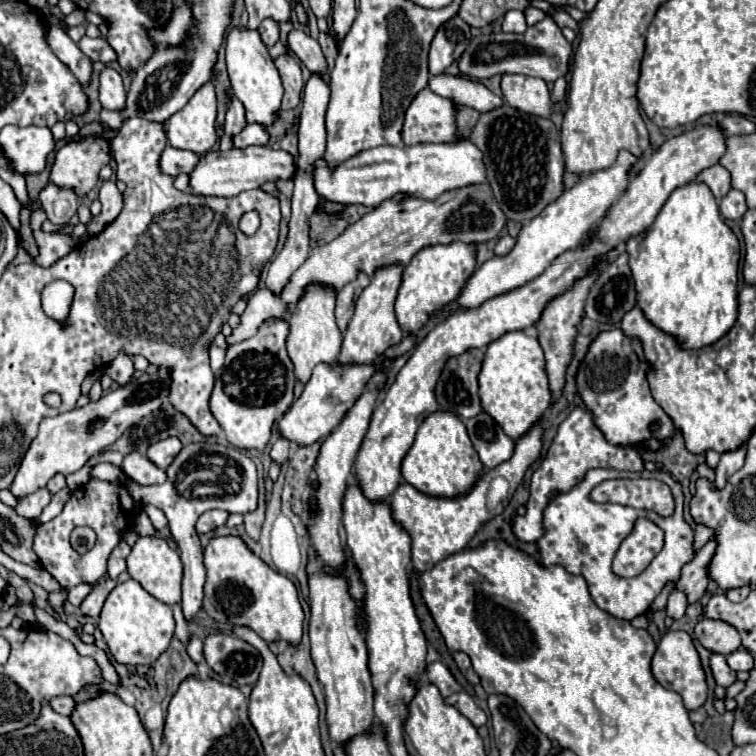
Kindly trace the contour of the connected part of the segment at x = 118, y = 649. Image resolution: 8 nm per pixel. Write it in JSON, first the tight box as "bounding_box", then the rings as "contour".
{"bounding_box":[99,579,175,665],"contour":[[[129,579],[125,583],[117,583],[117,587],[109,593],[101,611],[99,629],[117,663],[151,665],[169,649],[175,631],[175,619],[169,605],[151,597],[135,579]]]}

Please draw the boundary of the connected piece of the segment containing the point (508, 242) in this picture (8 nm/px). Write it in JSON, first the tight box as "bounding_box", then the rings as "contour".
{"bounding_box":[495,235,515,257],"contour":[[[511,235],[501,237],[501,239],[497,241],[497,245],[495,245],[495,255],[499,255],[499,257],[507,255],[507,253],[513,249],[513,245],[515,245],[515,239],[513,239]]]}

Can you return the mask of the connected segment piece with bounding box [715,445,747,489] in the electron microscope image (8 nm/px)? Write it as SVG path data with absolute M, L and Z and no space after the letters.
M745 445L737 451L731 451L731 453L723 453L721 455L721 461L715 469L715 487L717 489L723 489L723 485L727 483L727 477L731 477L733 473L737 473L741 467L743 467L743 461L745 461Z

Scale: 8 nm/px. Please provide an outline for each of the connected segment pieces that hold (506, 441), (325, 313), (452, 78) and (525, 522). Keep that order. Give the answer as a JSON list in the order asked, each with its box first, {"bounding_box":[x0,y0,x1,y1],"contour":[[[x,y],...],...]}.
[{"bounding_box":[463,411,513,469],"contour":[[[485,411],[463,423],[485,469],[495,469],[499,463],[507,461],[513,455],[513,439],[509,439]]]},{"bounding_box":[287,285,343,385],"contour":[[[317,285],[307,287],[303,299],[295,305],[295,311],[289,315],[289,337],[287,337],[287,351],[295,367],[295,377],[303,385],[309,381],[311,371],[317,363],[335,365],[341,349],[343,335],[335,323],[335,293],[331,289],[323,289]]]},{"bounding_box":[429,73,503,113],"contour":[[[449,73],[433,75],[429,79],[429,89],[441,97],[453,99],[457,105],[471,105],[479,113],[503,105],[503,101],[495,93],[491,93],[483,83],[463,75],[449,75]]]},{"bounding_box":[513,409,641,543],"contour":[[[573,409],[569,417],[559,425],[557,435],[543,459],[543,463],[535,469],[531,479],[531,495],[527,501],[527,513],[523,517],[517,517],[513,521],[513,535],[521,543],[535,543],[541,535],[541,521],[543,521],[543,509],[547,507],[549,499],[553,499],[557,493],[569,491],[573,485],[579,483],[583,473],[591,467],[607,467],[607,469],[625,469],[625,471],[641,471],[641,455],[639,447],[615,447],[609,445],[603,437],[603,433],[593,425],[591,413],[587,409]]]}]

